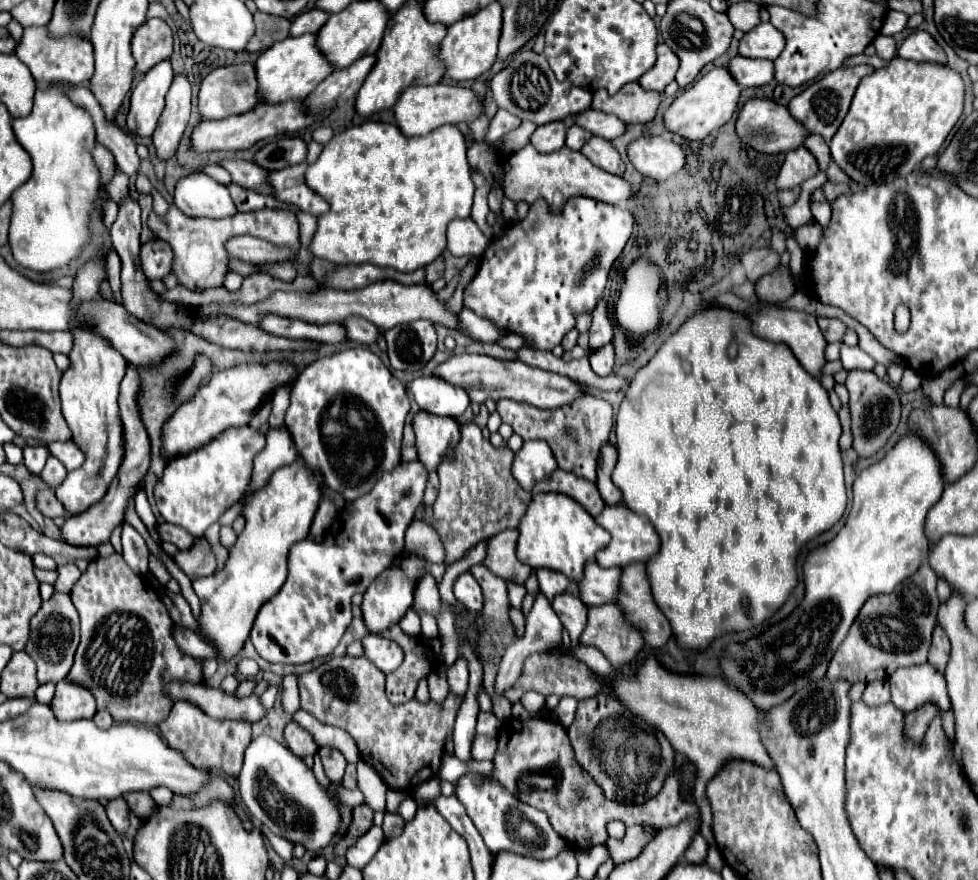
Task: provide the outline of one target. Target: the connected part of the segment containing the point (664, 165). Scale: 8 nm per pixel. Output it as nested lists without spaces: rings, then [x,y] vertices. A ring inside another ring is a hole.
[[[642,136],[628,146],[634,168],[656,182],[678,174],[686,164],[686,152],[666,136]]]

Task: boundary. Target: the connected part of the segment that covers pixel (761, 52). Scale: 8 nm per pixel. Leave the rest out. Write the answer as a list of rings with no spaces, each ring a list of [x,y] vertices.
[[[770,22],[754,26],[740,40],[740,56],[746,58],[776,60],[782,50],[784,50],[784,34],[776,32],[776,28]]]

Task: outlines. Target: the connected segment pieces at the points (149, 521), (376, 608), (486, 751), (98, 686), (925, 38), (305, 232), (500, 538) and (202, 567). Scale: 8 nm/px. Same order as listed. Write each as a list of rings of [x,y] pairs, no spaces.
[[[138,486],[138,490],[136,490],[136,512],[138,512],[138,516],[144,520],[144,524],[148,526],[148,530],[152,532],[152,536],[154,536],[154,540],[160,544],[160,538],[158,538],[158,534],[152,530],[152,526],[154,526],[154,514],[152,514],[152,510],[150,510],[150,504],[148,504],[148,498],[146,498],[146,490],[144,490],[144,486]]]
[[[408,554],[406,560],[402,560],[400,568],[386,568],[364,592],[364,602],[362,602],[362,618],[364,626],[372,634],[384,632],[384,628],[390,628],[392,624],[398,624],[400,618],[406,614],[406,610],[412,606],[414,598],[414,582],[420,578],[420,574],[426,570],[426,562],[420,556]]]
[[[476,736],[472,744],[472,756],[474,760],[492,760],[496,754],[496,738],[492,736]]]
[[[114,552],[108,558],[96,558],[90,562],[88,570],[76,582],[70,592],[72,602],[80,614],[82,640],[74,656],[74,664],[66,676],[74,684],[80,684],[92,692],[98,708],[104,708],[118,722],[138,722],[146,726],[158,726],[170,714],[172,702],[164,698],[162,684],[170,680],[202,682],[200,662],[182,654],[172,640],[172,620],[166,606],[160,602],[158,592],[148,584],[148,580],[126,564],[124,556]]]
[[[914,30],[898,48],[898,56],[914,62],[938,62],[946,64],[946,52],[926,30]]]
[[[298,212],[298,224],[300,224],[300,238],[302,238],[302,244],[308,246],[314,232],[316,232],[316,218],[312,214],[304,214],[304,212]]]
[[[516,528],[504,530],[490,540],[488,554],[482,564],[504,580],[512,580],[516,584],[524,584],[528,580],[530,568],[516,560]]]
[[[204,536],[196,538],[196,544],[188,552],[178,552],[174,556],[174,562],[190,580],[210,576],[216,570],[216,554]]]

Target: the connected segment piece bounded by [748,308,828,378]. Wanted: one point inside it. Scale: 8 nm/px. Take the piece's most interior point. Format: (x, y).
(800, 330)

